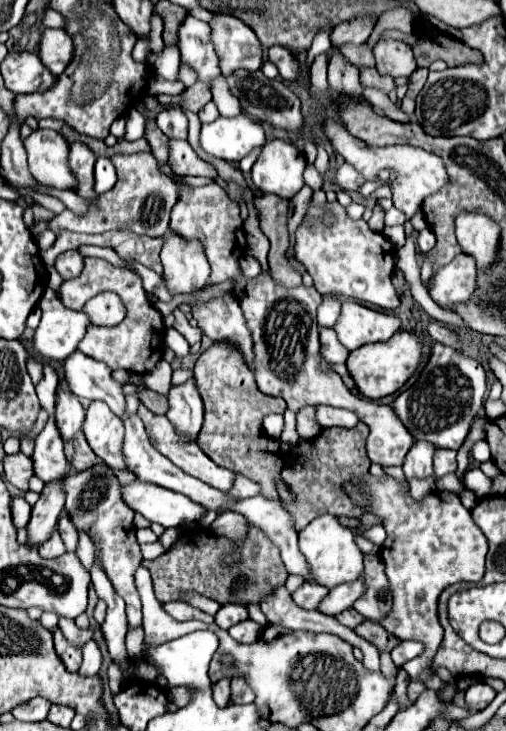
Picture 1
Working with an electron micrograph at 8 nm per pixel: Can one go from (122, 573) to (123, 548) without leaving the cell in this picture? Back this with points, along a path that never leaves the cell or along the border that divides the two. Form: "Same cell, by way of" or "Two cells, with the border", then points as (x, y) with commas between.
Same cell, by way of (122, 561)

